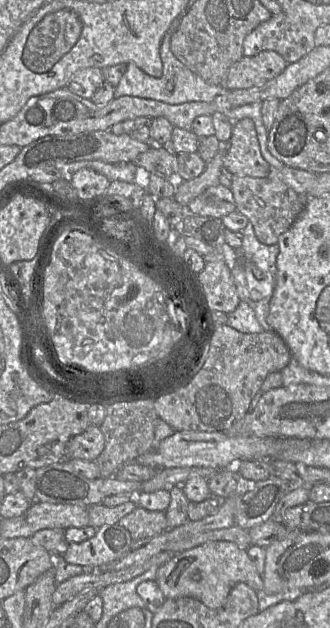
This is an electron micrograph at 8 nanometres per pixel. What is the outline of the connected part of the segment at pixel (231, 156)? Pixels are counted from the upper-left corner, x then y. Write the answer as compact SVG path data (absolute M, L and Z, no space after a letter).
M244 118L234 123L223 167L237 176L265 178L270 174L270 165L261 155L252 119Z

